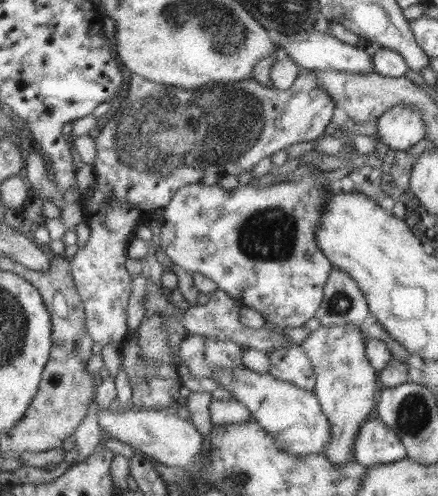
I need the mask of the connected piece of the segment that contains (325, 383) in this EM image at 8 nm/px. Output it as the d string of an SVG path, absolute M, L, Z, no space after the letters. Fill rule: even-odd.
M347 323L330 327L321 325L300 343L316 374L313 394L321 404L322 413L327 415L331 423L331 440L323 454L336 466L354 460L351 450L355 443L354 436L374 409L374 397L380 391L376 369L370 365L365 354L367 341L368 337L360 325Z

